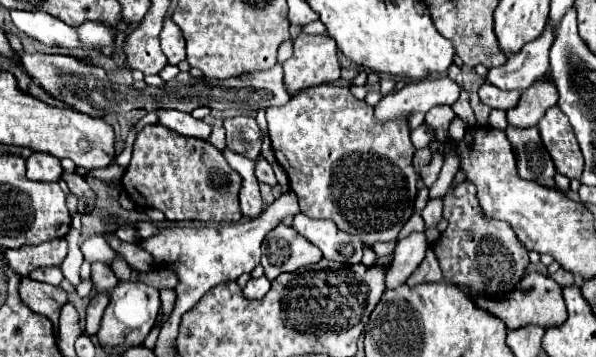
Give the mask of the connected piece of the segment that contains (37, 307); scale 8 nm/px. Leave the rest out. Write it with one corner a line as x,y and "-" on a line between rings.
22,278
20,296
26,300
26,306
34,312
46,316
54,324
54,332
58,336
58,308
68,302
68,294
60,286
40,284
30,278

